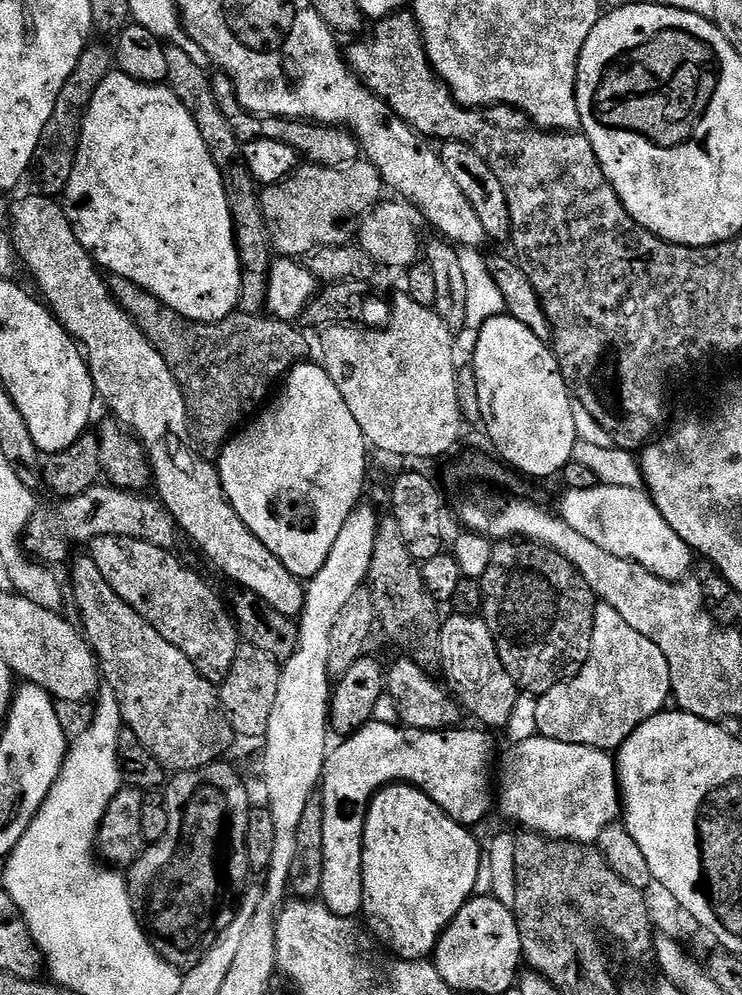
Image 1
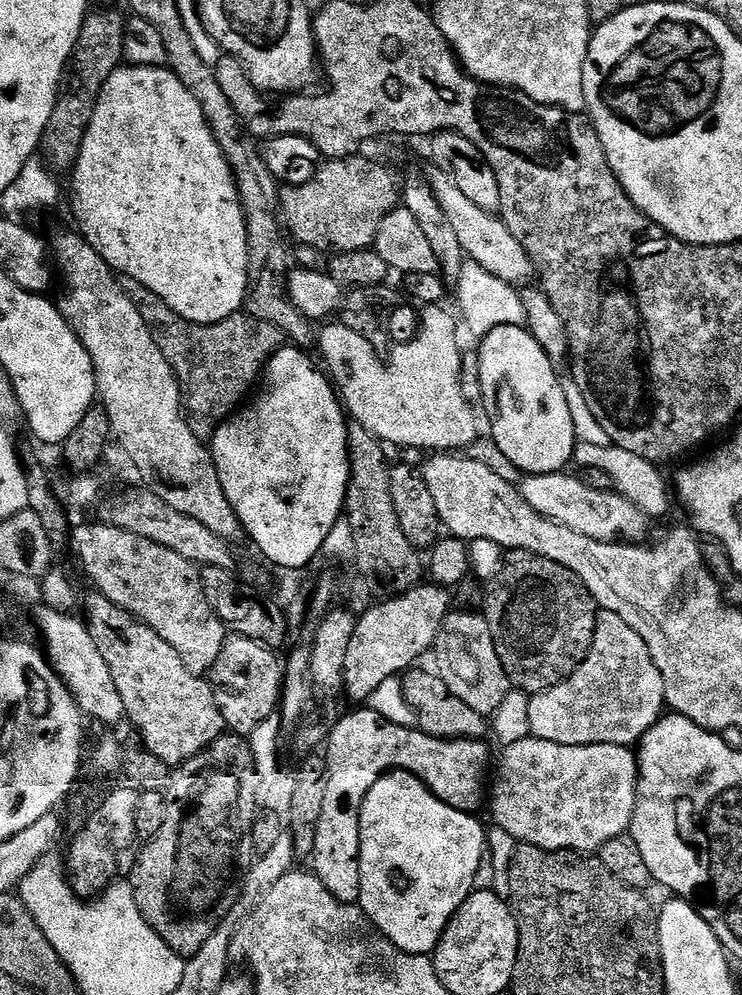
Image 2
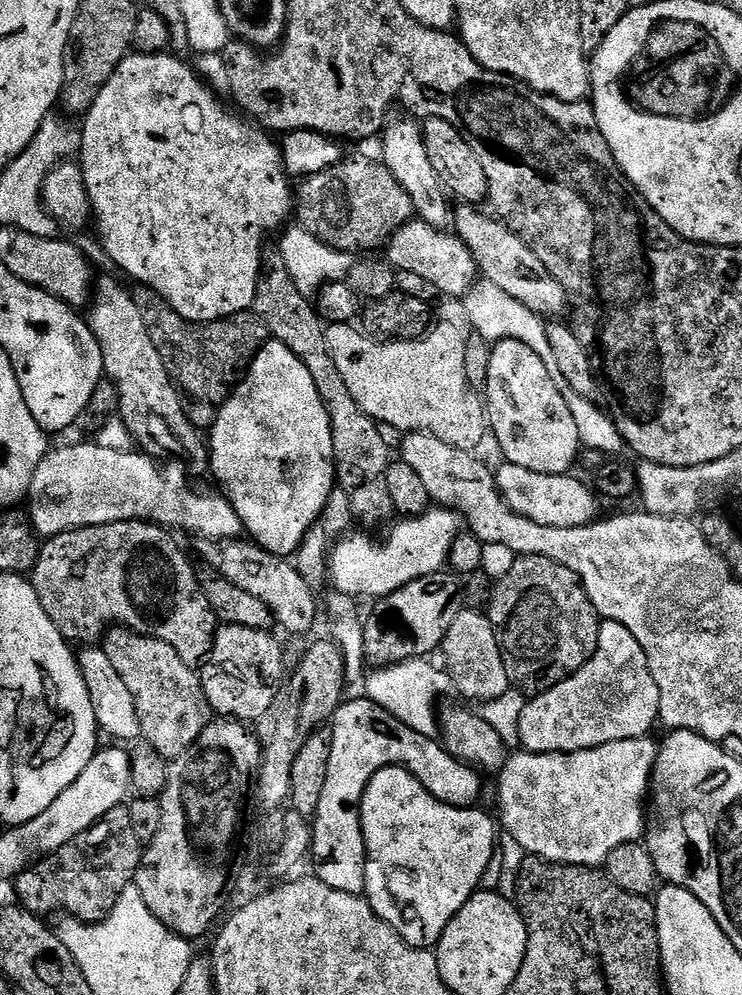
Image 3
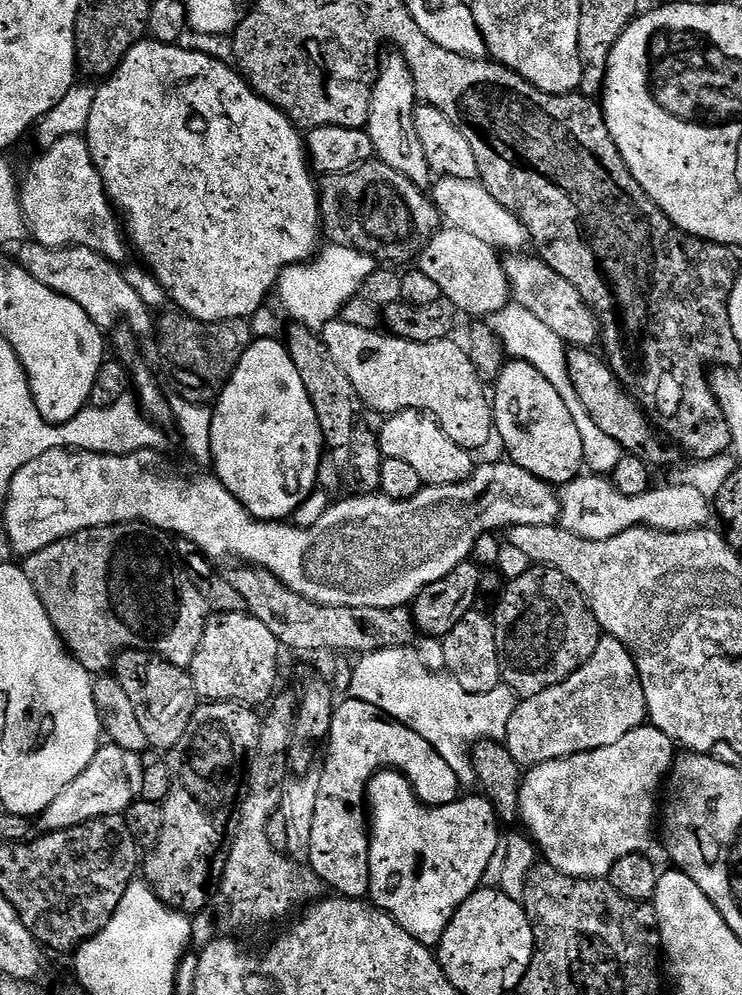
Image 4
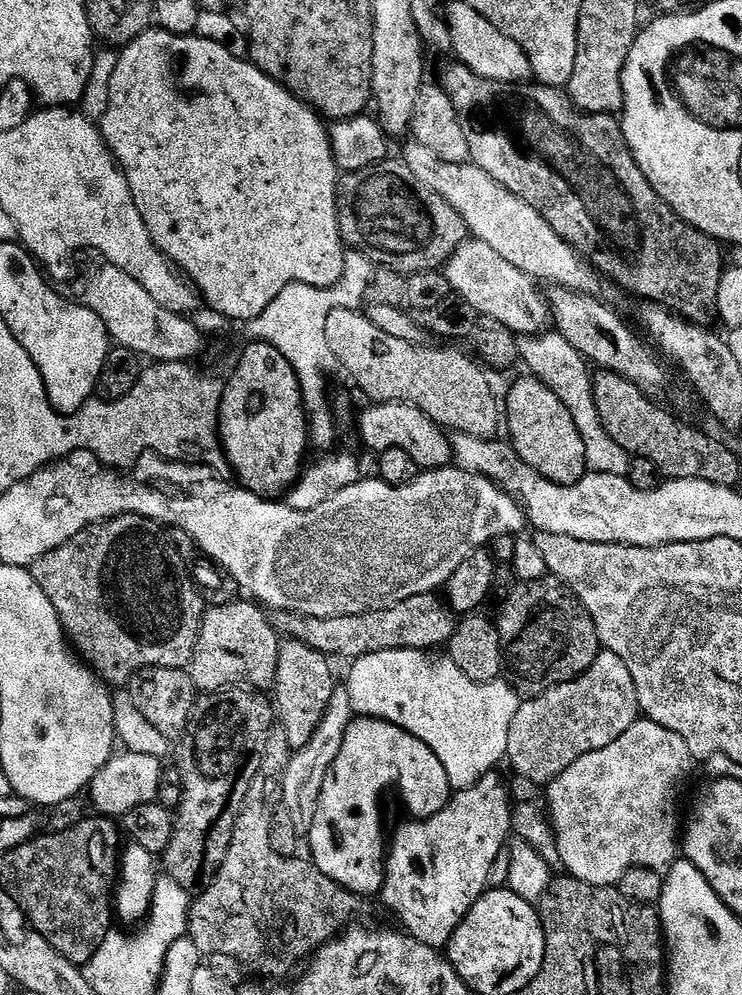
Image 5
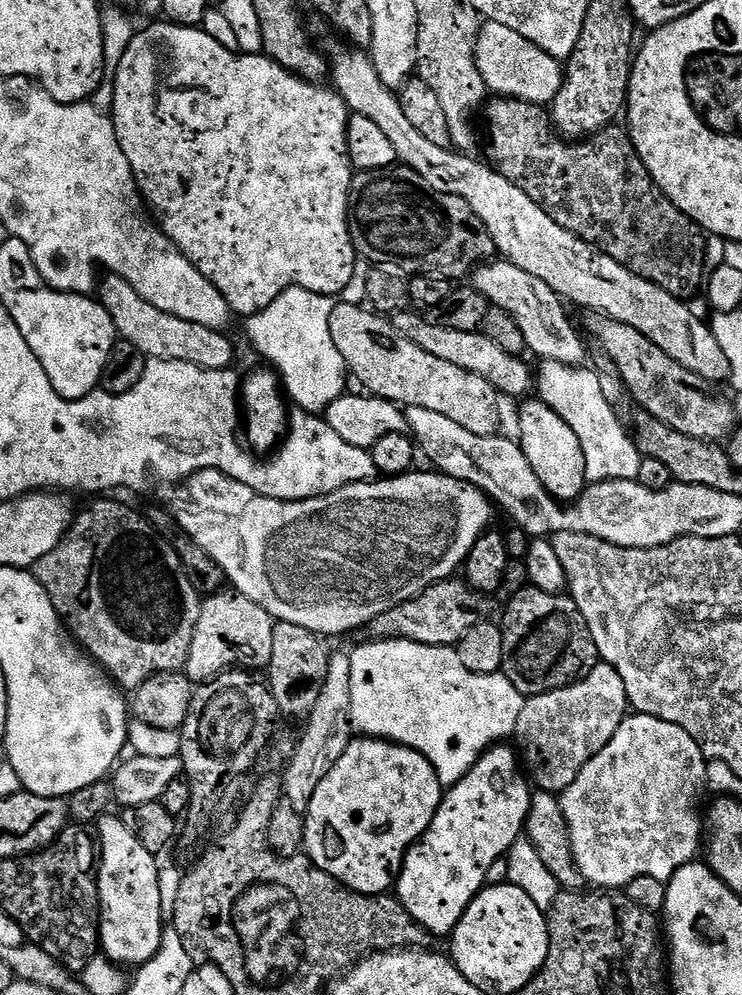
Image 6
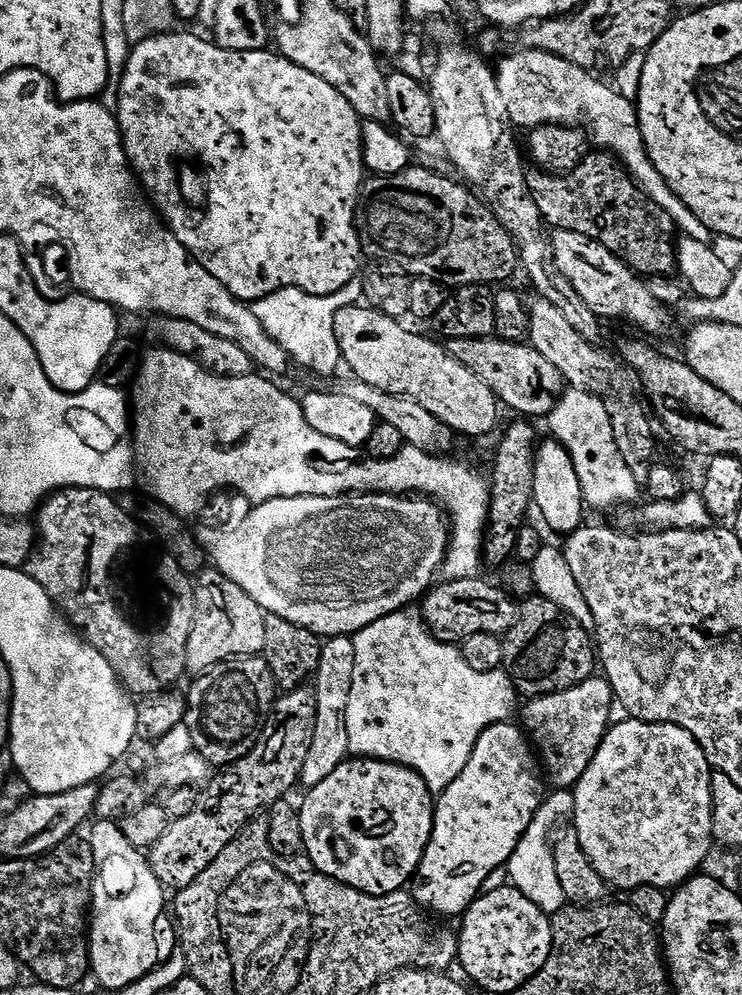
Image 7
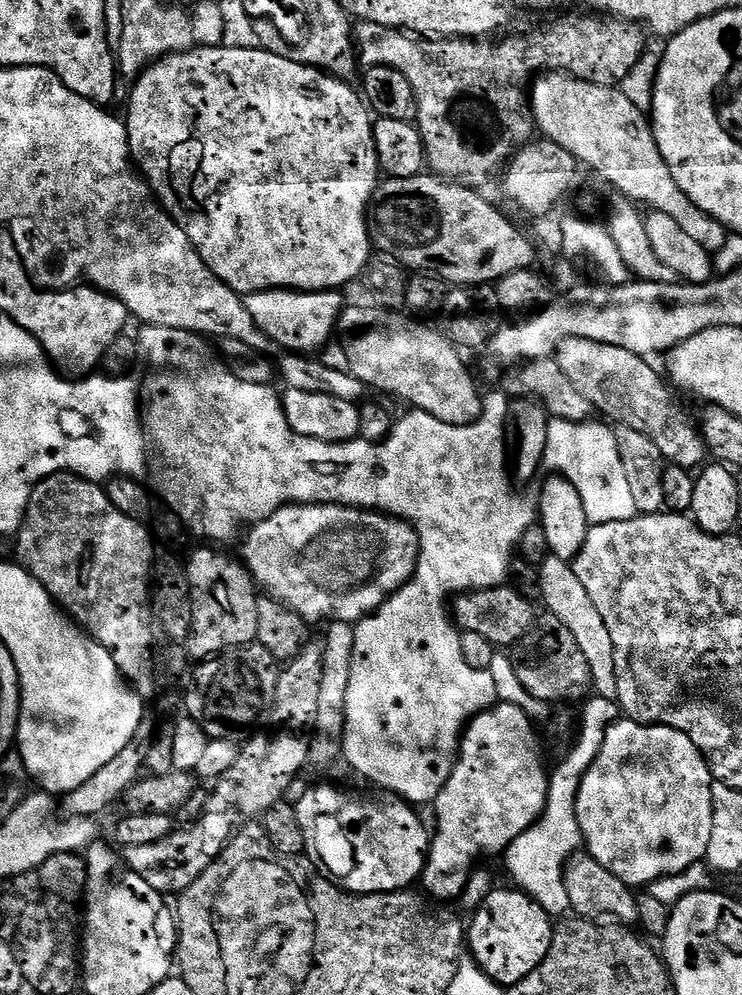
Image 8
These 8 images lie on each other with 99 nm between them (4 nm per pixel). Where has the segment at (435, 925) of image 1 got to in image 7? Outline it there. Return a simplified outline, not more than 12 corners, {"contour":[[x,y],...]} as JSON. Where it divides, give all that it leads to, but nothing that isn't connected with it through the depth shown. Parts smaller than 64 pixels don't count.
{"contour":[[519,723],[487,728],[435,801],[414,877],[463,917],[540,808]]}

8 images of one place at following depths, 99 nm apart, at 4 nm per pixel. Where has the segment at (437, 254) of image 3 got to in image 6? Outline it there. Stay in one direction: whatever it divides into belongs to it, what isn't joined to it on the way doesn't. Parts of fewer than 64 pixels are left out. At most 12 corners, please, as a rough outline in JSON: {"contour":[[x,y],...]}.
{"contour":[[508,260],[470,284],[545,362],[585,363],[565,301]]}

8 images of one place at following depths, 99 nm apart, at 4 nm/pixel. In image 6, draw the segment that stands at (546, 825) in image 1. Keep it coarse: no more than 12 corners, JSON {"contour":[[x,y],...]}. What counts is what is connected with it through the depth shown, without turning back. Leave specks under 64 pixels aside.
{"contour":[[625,716],[559,793],[600,890],[702,848],[698,742]]}

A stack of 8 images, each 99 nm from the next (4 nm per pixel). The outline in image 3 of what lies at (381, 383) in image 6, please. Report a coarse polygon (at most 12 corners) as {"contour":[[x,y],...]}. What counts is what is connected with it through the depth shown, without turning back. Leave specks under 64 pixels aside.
{"contour":[[452,324],[390,344],[324,333],[354,402],[475,453],[490,428]]}

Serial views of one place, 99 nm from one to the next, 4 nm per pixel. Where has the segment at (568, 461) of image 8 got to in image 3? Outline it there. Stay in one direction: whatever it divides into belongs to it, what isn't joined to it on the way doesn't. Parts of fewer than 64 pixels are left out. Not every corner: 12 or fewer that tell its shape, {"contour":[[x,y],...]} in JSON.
{"contour":[[477,283],[463,304],[471,331],[522,342],[546,362],[585,449],[625,451],[618,426],[558,370],[548,324],[506,290]]}

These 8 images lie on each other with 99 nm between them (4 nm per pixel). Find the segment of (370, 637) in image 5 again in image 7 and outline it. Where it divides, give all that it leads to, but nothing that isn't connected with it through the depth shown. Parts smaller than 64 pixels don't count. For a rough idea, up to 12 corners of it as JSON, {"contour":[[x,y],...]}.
{"contour":[[484,578],[444,580],[419,605],[443,644],[503,637],[518,604]]}

